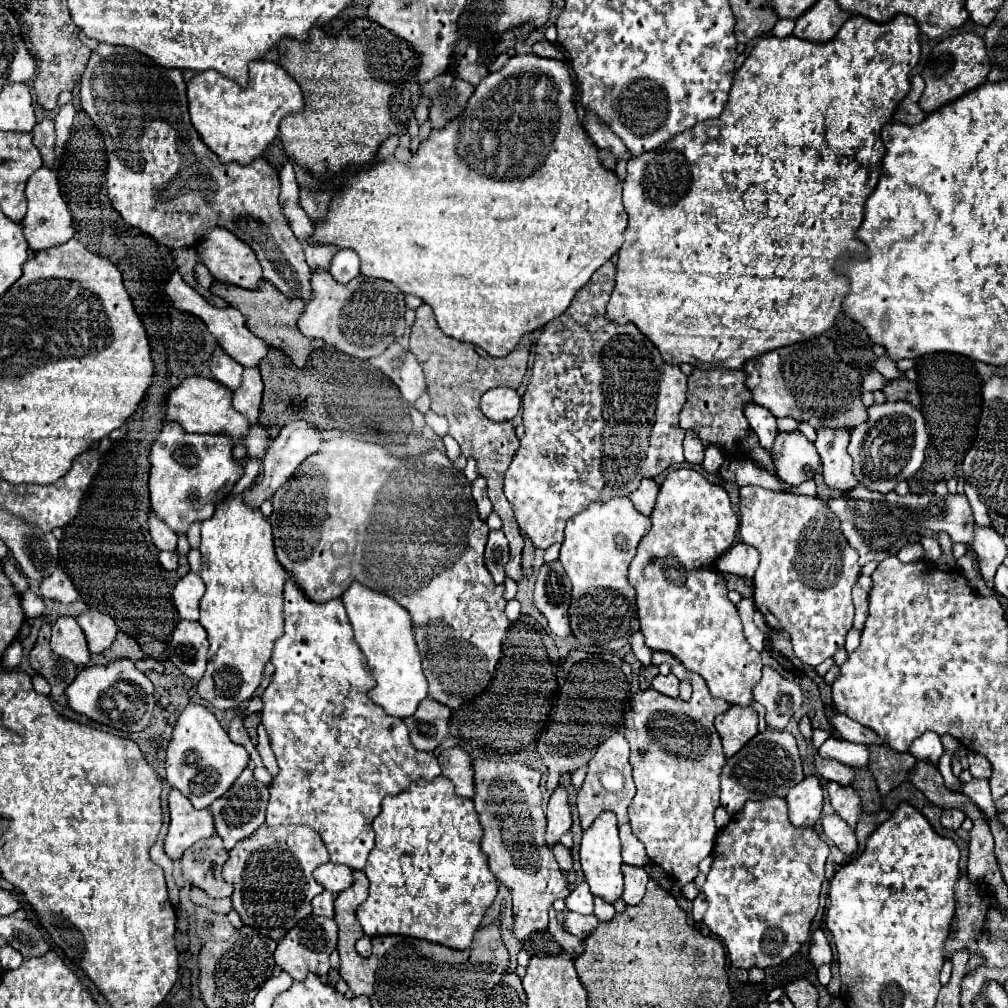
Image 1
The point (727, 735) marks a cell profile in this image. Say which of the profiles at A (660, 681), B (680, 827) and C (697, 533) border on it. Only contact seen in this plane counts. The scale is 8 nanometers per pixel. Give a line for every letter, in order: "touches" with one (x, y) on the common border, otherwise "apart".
A: apart
B: touches (719, 733)
C: touches (740, 705)

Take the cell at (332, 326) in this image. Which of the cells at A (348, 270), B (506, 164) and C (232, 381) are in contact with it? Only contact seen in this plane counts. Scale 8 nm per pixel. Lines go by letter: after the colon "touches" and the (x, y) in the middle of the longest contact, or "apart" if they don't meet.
A: touches (341, 282)
B: touches (385, 280)
C: apart

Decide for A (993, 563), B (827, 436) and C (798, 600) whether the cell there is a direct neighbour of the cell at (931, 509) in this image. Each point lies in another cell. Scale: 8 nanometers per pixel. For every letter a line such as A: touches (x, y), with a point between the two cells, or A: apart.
A: touches (974, 534)
B: touches (850, 489)
C: touches (842, 532)

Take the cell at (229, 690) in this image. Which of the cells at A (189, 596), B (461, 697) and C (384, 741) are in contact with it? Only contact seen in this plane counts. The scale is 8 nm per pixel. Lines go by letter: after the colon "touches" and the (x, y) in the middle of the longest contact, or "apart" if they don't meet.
A: touches (203, 594)
B: touches (274, 549)
C: touches (282, 617)

